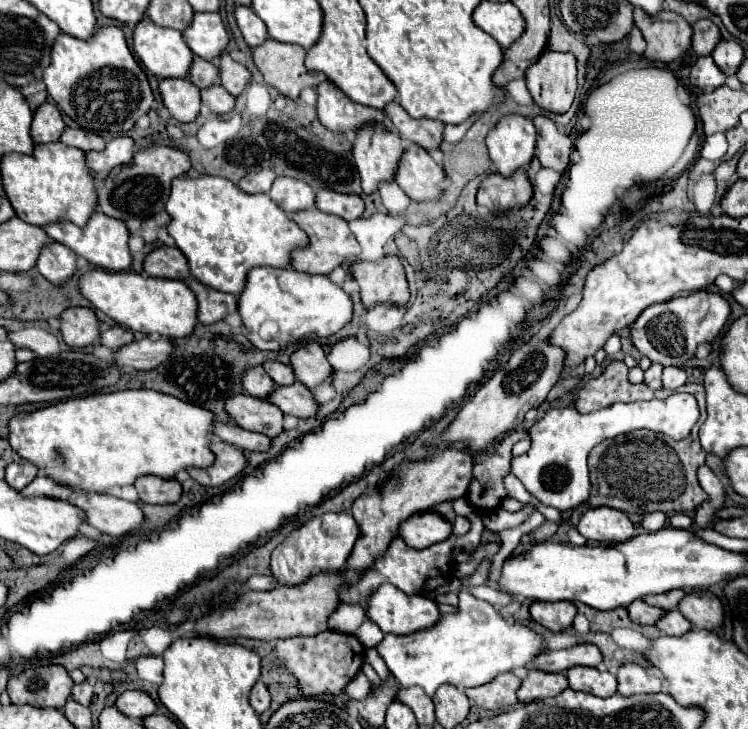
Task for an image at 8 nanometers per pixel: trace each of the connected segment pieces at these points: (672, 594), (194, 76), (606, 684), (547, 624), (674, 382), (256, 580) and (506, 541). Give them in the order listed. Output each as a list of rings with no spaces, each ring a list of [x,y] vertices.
[[[670,590],[670,592],[658,594],[658,596],[644,596],[642,600],[648,602],[650,606],[658,606],[662,610],[668,610],[668,608],[676,608],[678,600],[682,600],[682,596],[686,596],[684,590]]]
[[[194,56],[188,76],[190,76],[190,82],[196,84],[198,88],[208,88],[218,80],[218,68],[212,62]]]
[[[574,666],[566,672],[566,676],[568,676],[572,690],[588,692],[588,694],[594,694],[598,698],[608,698],[608,696],[616,694],[616,686],[618,686],[616,676],[606,672],[606,670]]]
[[[562,600],[562,602],[532,602],[530,604],[530,614],[532,614],[532,620],[542,624],[544,628],[548,630],[554,630],[554,632],[560,632],[560,630],[566,630],[572,626],[572,620],[576,616],[576,606],[568,600]]]
[[[664,368],[662,374],[662,388],[676,390],[682,384],[686,384],[686,372],[682,368]]]
[[[252,576],[252,578],[248,578],[248,588],[250,590],[272,590],[272,588],[276,588],[276,578],[272,578],[272,576]]]
[[[526,520],[520,524],[520,526],[516,526],[516,528],[508,528],[508,530],[504,530],[502,534],[500,534],[500,540],[502,540],[502,548],[500,548],[500,552],[494,556],[494,560],[492,560],[492,572],[490,572],[490,586],[496,586],[496,580],[498,580],[498,576],[500,576],[500,570],[502,570],[502,564],[504,564],[504,560],[514,552],[514,548],[520,544],[520,538],[522,538],[522,534],[526,532]]]

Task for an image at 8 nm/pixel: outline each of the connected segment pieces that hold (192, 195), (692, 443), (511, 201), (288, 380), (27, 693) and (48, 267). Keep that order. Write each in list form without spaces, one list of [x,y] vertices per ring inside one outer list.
[[[200,176],[200,178],[176,178],[172,182],[172,192],[166,202],[166,212],[170,214],[168,234],[174,238],[176,246],[188,258],[188,266],[194,278],[202,284],[230,294],[240,294],[248,270],[256,266],[290,268],[290,252],[294,248],[306,246],[304,232],[278,208],[268,194],[246,194],[234,186],[228,178],[220,176]]]
[[[690,382],[686,386],[680,388],[680,392],[692,394],[700,406],[698,426],[694,426],[688,438],[672,440],[648,430],[640,430],[608,438],[592,448],[588,454],[588,470],[592,482],[588,496],[590,508],[610,506],[632,516],[644,516],[648,512],[694,512],[702,502],[708,500],[708,494],[700,488],[696,478],[696,470],[706,460],[706,452],[698,440],[698,428],[706,418],[704,386],[698,382]]]
[[[518,168],[512,176],[500,176],[500,174],[486,176],[478,188],[476,202],[486,206],[488,210],[504,212],[528,204],[532,192],[534,188],[528,180],[526,170]]]
[[[264,362],[262,368],[266,370],[266,374],[278,384],[278,386],[286,386],[286,384],[292,384],[296,382],[296,376],[294,376],[294,370],[286,364],[280,364],[280,362]]]
[[[34,666],[8,678],[8,696],[12,704],[30,704],[38,708],[62,708],[70,696],[74,682],[66,668]]]
[[[50,242],[40,250],[36,268],[52,284],[64,284],[76,272],[76,254],[58,242]]]

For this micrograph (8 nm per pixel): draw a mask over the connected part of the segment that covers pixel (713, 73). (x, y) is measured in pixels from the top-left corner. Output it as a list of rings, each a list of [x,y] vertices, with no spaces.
[[[702,56],[696,60],[696,64],[692,66],[690,70],[690,82],[692,86],[696,88],[702,88],[702,90],[712,90],[712,88],[718,88],[722,86],[726,80],[724,72],[714,64],[712,56]]]

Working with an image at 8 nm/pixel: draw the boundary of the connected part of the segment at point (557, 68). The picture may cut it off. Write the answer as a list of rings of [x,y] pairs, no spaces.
[[[544,50],[526,70],[532,100],[548,112],[566,112],[576,94],[576,60],[564,52]]]

